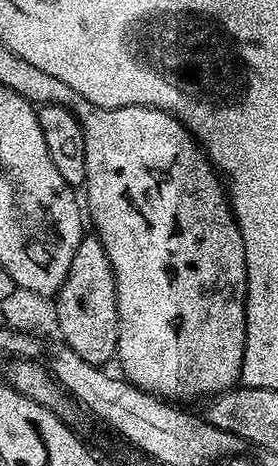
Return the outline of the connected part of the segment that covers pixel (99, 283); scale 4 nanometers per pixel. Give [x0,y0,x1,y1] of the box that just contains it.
[54,235,118,367]

